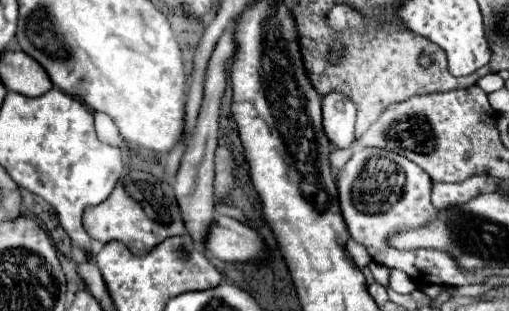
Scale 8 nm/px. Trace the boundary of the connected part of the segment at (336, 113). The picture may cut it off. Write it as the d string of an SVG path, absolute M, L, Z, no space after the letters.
M327 95L323 99L323 131L337 149L351 149L355 135L355 107L345 95Z

